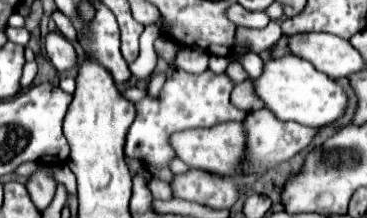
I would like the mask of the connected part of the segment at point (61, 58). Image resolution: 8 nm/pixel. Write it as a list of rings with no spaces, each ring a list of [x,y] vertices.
[[[50,32],[46,36],[46,52],[58,72],[68,72],[72,68],[78,68],[78,54],[74,46],[60,32]]]

